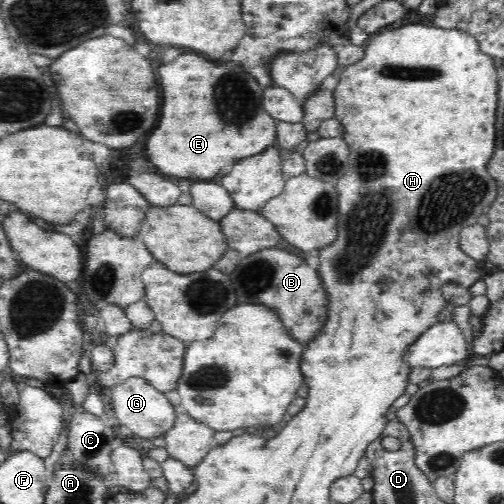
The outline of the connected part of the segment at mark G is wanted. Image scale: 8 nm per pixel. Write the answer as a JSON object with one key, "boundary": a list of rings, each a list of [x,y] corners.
{"boundary":[[[125,378],[121,383],[110,387],[107,391],[107,406],[114,412],[121,425],[130,428],[135,441],[156,439],[163,436],[173,425],[175,419],[174,407],[164,396],[143,378]]]}

